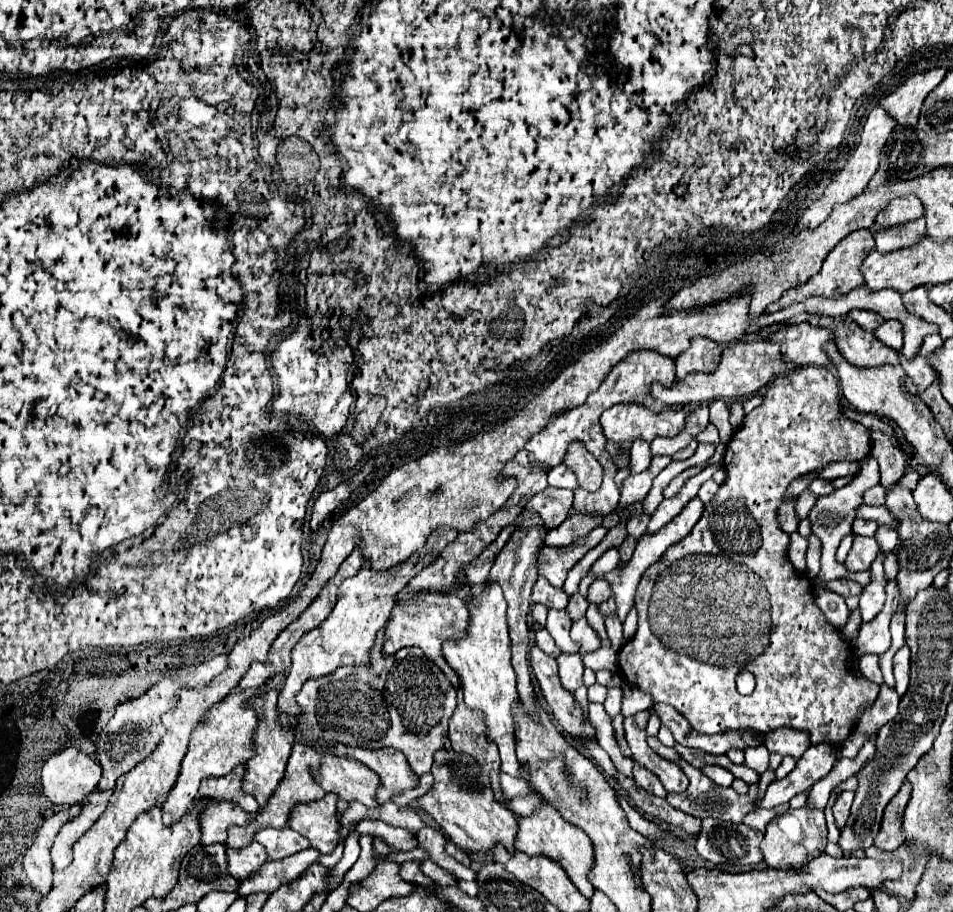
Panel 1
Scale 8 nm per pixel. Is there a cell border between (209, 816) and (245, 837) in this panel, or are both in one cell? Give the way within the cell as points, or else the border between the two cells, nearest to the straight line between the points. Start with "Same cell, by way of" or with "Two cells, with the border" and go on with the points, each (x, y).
Two cells, with the border (225, 844), (228, 839), (228, 830), (232, 826), (243, 827)

